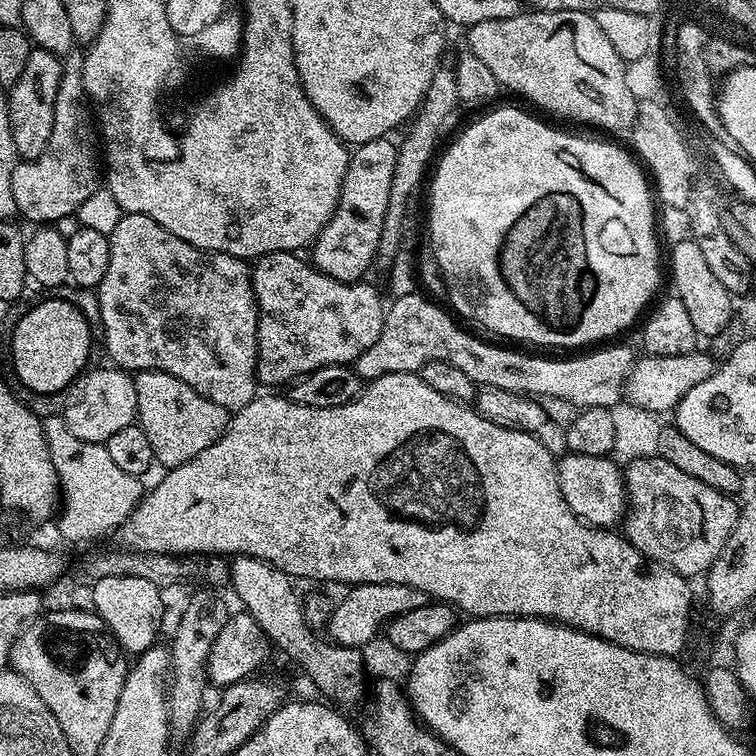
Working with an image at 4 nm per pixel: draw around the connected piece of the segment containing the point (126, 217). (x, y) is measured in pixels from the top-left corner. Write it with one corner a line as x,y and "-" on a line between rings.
129,212
121,215
118,226
107,235
110,246
110,266
106,266
106,274
102,278
98,289
100,295
100,324
104,327
104,344
108,347
108,356
113,365
123,368
129,374
158,370
166,374
174,374
174,378
182,378
186,386
194,386
202,398
210,398
210,402
218,402
230,414
242,411
249,402
258,395
258,381
256,378
256,347
258,346
258,310
256,309
256,295
252,289
252,273
247,259
221,252
204,252
200,248
190,246
190,242
182,242
170,230
158,226
154,218
146,218
146,214

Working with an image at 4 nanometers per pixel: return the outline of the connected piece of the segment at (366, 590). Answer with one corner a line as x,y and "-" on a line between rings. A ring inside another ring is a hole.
357,584
347,589
348,597
341,604
337,603
332,609
332,617
328,619
327,635
335,643
342,645
344,648
363,649
364,644
368,644
376,635
381,635
382,629
387,626
394,618
402,614
410,614
410,610
418,610
418,606
426,606
430,603
430,597
422,590
414,586
405,584

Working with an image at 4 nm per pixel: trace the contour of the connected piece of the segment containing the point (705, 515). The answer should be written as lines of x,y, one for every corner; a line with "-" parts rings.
659,455
629,461
624,473
628,499
628,511
622,524
625,539
642,555
658,561
659,564
670,566
685,579
705,575
709,566
721,554
726,539
734,528
739,512
737,501
734,502
735,499
729,493
714,490
712,486
699,482
698,478
683,473
678,466
660,458

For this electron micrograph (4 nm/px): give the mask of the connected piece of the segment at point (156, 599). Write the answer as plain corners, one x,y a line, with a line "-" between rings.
104,577
101,580
95,581
95,583
92,584
92,589
94,590
94,606
96,607
96,615
101,616
101,618
104,620
104,625
106,625
106,627
112,631
113,638
120,643
120,647
124,649
125,653
139,654
141,652
145,652
147,648
151,648
157,643
156,638
158,639
158,637
161,635
160,627
162,626
163,620
163,604
162,596
160,594
161,589
158,586
152,582
148,582
145,579
138,577

